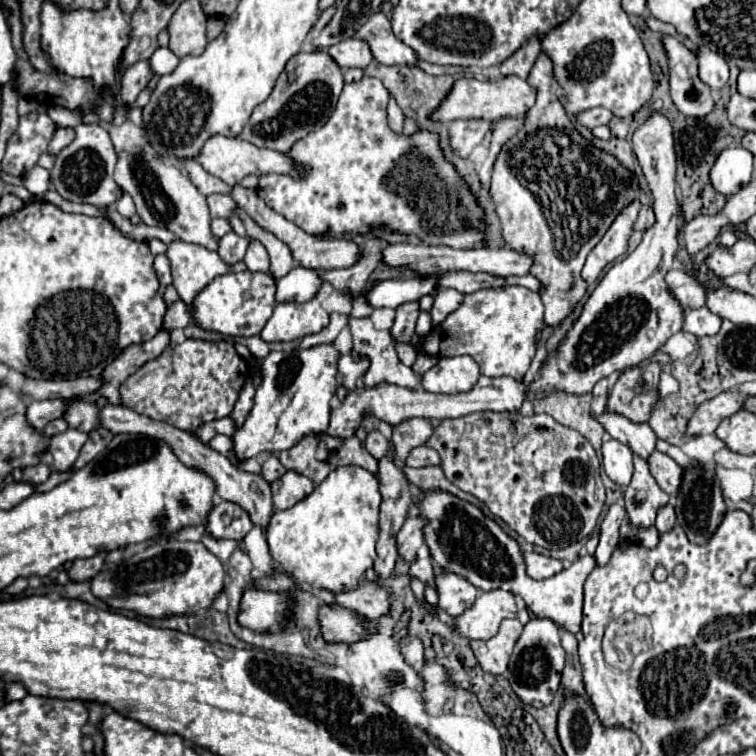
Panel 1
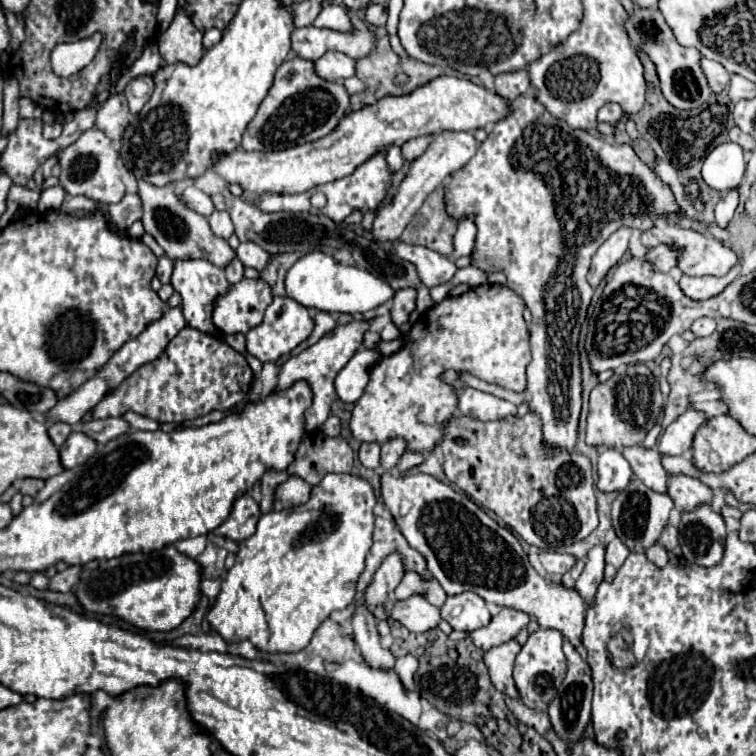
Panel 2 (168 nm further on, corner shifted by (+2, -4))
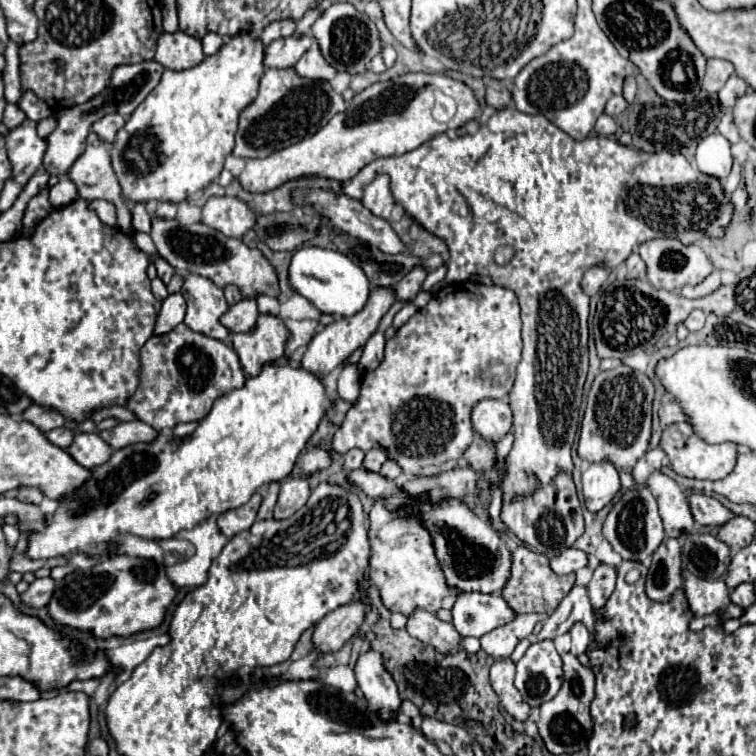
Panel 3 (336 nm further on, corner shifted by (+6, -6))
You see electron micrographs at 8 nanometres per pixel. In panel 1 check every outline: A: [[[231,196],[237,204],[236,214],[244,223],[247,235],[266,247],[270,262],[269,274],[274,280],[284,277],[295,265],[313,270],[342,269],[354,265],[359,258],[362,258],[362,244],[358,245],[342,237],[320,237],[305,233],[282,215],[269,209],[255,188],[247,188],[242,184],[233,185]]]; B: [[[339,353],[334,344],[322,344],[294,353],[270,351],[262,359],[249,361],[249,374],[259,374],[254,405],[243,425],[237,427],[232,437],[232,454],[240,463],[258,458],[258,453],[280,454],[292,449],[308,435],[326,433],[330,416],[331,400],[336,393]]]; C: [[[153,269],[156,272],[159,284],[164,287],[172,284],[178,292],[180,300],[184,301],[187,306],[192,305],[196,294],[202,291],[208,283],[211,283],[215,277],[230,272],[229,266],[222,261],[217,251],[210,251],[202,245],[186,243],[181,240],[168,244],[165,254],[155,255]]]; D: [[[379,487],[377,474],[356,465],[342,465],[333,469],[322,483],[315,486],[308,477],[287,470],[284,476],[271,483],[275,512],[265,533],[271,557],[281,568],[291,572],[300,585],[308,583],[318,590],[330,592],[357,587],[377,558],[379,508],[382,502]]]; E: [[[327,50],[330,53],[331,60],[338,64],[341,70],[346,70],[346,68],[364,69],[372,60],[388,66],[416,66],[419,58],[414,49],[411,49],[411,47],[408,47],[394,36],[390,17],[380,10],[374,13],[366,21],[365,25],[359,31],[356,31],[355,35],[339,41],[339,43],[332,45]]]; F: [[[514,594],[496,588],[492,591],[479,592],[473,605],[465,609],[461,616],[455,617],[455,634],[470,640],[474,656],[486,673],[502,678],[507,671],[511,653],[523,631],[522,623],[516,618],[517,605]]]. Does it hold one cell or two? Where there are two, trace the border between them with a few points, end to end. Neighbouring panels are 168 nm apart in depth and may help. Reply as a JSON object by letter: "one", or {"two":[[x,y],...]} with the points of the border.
{"A":{"two":[[237,208],[242,208],[258,225],[279,238],[289,249],[291,257],[296,264]]},"B":"one","C":{"two":[[165,254],[164,256],[170,265],[171,283]]},"D":{"two":[[315,486],[293,506],[275,511]]},"E":{"two":[[352,36],[358,36],[366,42],[374,59]]},"F":{"two":[[515,618],[506,617],[492,636],[485,639],[473,639],[470,642]]}}

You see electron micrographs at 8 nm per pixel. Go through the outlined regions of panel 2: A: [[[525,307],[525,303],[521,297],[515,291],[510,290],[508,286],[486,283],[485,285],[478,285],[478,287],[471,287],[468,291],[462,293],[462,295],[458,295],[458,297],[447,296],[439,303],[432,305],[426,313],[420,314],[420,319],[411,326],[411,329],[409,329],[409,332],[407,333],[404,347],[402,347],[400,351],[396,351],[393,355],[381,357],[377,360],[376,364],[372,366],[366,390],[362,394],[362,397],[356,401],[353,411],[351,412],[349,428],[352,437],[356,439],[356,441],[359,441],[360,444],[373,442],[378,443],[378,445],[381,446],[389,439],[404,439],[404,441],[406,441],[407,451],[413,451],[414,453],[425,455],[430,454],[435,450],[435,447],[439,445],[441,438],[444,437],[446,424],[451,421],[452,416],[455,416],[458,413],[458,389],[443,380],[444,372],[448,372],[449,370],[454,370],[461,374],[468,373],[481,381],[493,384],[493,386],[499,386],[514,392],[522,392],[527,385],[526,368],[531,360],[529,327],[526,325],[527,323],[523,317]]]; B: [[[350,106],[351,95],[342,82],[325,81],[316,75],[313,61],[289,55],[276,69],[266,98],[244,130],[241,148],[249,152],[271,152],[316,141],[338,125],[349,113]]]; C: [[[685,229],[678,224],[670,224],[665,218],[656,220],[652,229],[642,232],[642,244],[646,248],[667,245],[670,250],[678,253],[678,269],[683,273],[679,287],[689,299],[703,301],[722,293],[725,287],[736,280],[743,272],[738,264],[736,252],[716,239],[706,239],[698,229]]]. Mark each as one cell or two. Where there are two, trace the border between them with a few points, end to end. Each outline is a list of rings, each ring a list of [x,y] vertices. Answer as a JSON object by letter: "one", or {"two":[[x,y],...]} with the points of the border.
{"A":"one","B":"one","C":{"two":[[737,264],[733,265],[724,274],[718,276],[683,274]]}}

